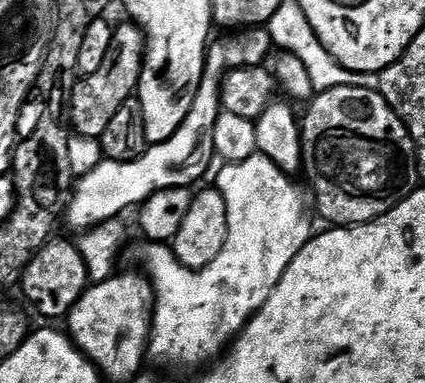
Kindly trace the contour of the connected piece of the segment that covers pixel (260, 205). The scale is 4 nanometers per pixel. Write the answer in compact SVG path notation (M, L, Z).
M257 154L239 164L227 163L220 167L215 187L223 195L224 206L227 207L228 235L223 251L216 256L215 261L205 268L188 268L177 261L172 248L165 243L146 244L145 254L141 257L145 264L144 272L153 282L155 298L148 356L158 357L169 365L201 364L201 367L205 367L220 358L226 346L240 334L250 318L263 307L263 303L267 303L271 291L275 291L279 279L286 273L295 255L299 255L313 235L298 187L288 174L266 156Z

